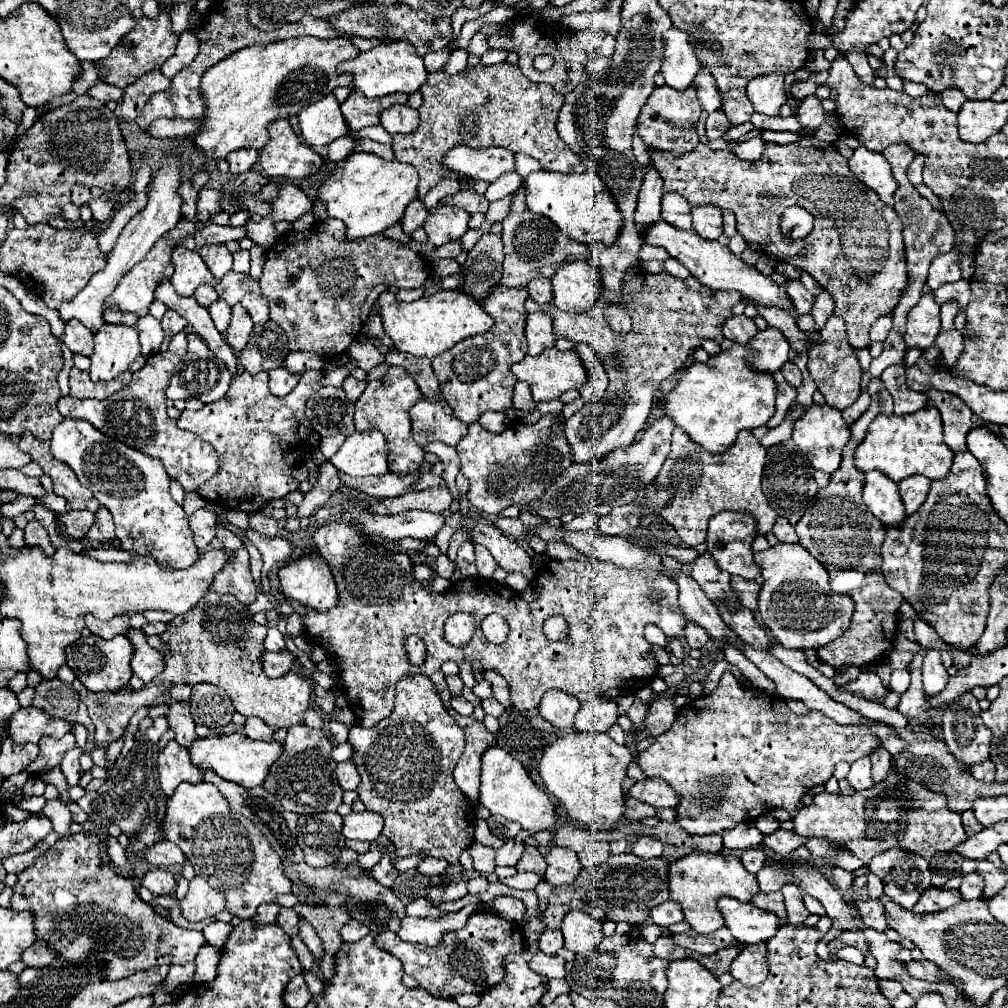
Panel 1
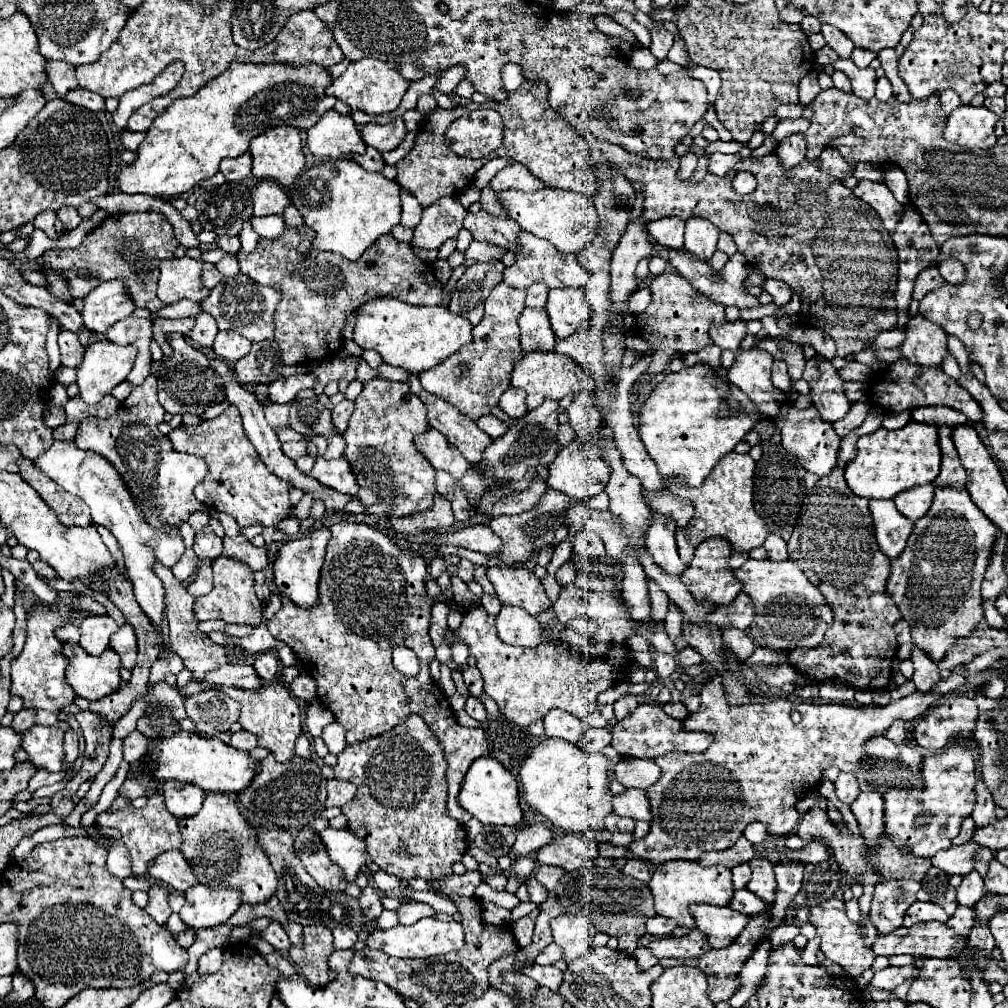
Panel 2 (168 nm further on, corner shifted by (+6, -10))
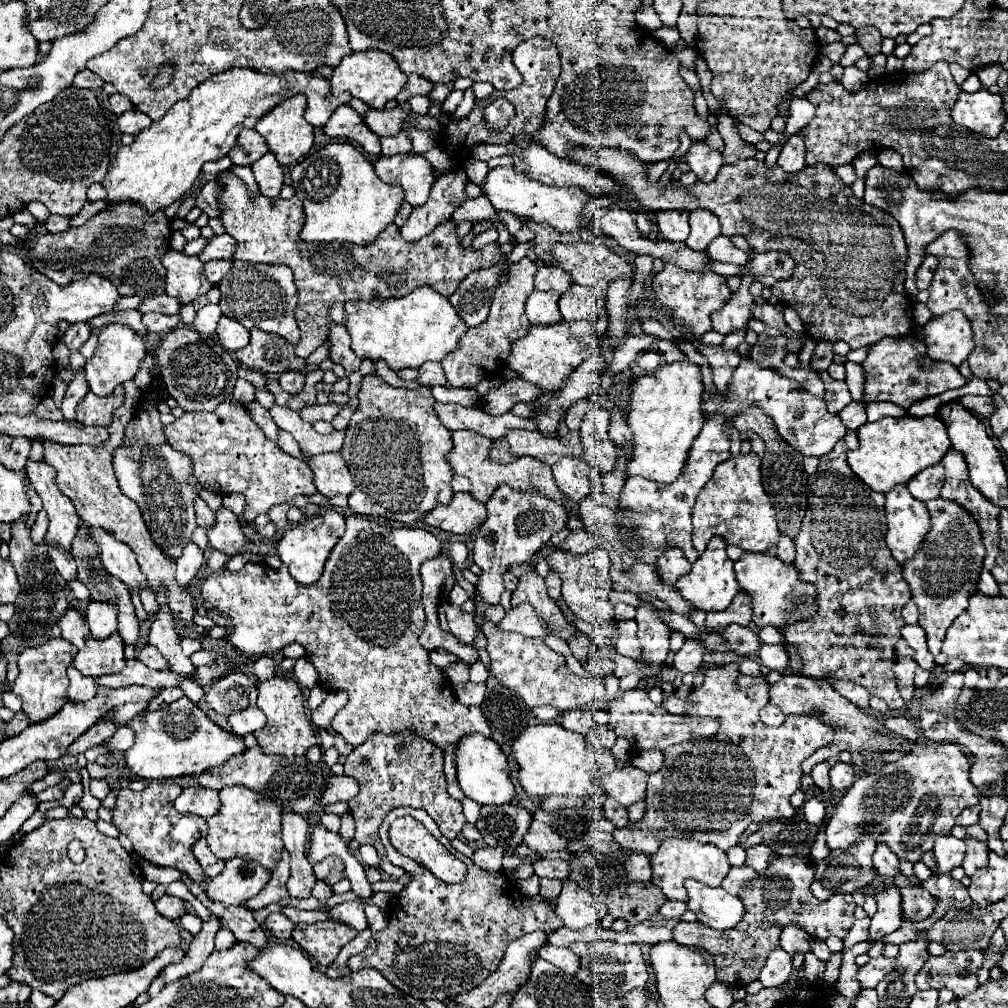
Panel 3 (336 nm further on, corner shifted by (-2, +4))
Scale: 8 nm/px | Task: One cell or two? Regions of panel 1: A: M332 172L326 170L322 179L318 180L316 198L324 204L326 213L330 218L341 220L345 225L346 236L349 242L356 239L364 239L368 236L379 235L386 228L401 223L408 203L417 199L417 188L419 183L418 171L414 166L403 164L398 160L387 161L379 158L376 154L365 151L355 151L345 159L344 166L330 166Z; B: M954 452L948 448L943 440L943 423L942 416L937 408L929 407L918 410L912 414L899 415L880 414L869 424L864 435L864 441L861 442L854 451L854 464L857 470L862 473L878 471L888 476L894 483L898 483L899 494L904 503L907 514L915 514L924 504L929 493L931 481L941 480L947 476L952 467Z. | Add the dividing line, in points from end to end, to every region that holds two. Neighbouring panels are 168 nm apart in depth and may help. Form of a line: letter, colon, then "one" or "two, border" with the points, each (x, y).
A: one
B: two, border (931, 480), (923, 475), (915, 474), (902, 479), (898, 483)

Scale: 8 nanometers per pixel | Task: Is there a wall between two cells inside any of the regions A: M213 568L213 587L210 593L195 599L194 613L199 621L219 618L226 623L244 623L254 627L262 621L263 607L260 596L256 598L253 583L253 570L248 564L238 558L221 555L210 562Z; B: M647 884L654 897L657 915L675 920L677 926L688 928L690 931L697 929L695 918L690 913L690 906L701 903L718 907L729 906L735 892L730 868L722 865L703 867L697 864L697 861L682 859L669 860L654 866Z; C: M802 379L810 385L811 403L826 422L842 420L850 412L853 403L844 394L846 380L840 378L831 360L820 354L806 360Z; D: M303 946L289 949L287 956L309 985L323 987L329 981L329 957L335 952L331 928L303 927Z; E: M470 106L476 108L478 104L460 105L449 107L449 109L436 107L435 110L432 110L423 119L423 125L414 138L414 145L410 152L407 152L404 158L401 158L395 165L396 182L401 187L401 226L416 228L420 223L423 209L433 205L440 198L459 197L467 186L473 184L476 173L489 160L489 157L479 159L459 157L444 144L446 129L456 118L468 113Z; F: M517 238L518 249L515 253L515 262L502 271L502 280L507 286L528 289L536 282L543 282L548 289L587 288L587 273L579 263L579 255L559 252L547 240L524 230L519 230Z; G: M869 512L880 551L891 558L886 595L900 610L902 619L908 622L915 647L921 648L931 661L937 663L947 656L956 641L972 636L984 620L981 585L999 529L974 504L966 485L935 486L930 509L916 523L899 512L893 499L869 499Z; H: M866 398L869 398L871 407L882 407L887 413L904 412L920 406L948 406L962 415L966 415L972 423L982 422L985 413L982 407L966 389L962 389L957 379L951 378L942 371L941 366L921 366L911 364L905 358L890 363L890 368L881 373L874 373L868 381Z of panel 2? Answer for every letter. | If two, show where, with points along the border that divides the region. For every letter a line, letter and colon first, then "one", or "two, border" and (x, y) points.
A: one
B: one
C: one
D: one
E: two, border (401, 189), (405, 189), (422, 209)
F: one
G: two, border (914, 523), (905, 546), (891, 559)
H: one

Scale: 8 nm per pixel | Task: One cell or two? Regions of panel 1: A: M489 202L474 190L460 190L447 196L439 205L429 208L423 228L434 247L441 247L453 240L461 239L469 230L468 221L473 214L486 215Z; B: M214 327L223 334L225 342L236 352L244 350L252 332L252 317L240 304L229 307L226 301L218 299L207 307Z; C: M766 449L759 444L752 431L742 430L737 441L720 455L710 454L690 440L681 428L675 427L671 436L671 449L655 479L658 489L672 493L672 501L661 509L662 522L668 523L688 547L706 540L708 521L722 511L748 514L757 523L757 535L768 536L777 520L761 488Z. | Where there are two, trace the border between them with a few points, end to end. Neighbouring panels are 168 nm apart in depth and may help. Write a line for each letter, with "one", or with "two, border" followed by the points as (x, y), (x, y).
A: two, border (440, 203), (457, 205), (470, 215)
B: two, border (232, 307), (229, 323), (223, 335)
C: one

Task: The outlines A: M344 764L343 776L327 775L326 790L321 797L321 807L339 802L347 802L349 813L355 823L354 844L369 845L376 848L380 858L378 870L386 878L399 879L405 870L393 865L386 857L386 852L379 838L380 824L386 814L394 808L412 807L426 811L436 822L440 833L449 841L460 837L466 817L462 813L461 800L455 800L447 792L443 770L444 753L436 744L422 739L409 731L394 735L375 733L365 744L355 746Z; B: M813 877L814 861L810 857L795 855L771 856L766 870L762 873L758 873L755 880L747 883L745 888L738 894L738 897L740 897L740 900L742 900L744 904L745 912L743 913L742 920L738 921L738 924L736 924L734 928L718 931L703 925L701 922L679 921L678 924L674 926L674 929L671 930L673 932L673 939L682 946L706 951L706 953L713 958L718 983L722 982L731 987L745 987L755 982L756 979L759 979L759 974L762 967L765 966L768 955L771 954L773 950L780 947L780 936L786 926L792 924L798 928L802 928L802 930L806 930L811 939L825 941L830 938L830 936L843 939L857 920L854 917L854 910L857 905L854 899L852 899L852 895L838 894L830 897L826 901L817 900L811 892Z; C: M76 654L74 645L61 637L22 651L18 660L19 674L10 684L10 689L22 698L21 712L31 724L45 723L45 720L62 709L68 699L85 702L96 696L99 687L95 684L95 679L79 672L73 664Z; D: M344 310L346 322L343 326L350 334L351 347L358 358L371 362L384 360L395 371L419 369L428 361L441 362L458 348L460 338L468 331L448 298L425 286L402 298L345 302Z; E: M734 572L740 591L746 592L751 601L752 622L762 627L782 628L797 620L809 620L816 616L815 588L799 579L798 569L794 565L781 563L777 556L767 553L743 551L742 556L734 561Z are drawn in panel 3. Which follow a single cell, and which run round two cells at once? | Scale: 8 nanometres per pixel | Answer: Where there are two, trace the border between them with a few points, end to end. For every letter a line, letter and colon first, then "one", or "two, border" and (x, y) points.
A: two, border (344, 775), (350, 775), (357, 782), (358, 787), (358, 791), (348, 802)
B: one
C: two, border (72, 663), (66, 668), (69, 679), (66, 692), (69, 698)
D: one
E: one

